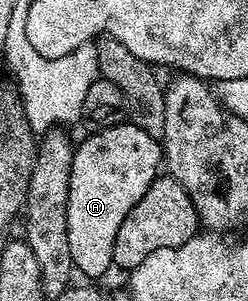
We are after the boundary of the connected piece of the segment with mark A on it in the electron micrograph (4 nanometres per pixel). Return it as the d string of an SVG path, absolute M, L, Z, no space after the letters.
M132 123L99 129L88 135L90 137L82 145L80 142L73 151L67 195L67 244L71 247L74 270L85 276L82 278L93 279L89 277L101 277L108 269L114 268L115 235L119 235L119 226L123 219L127 219L131 207L147 195L147 187L151 187L153 180L159 176L163 165L163 145L158 138L147 135L147 131Z

